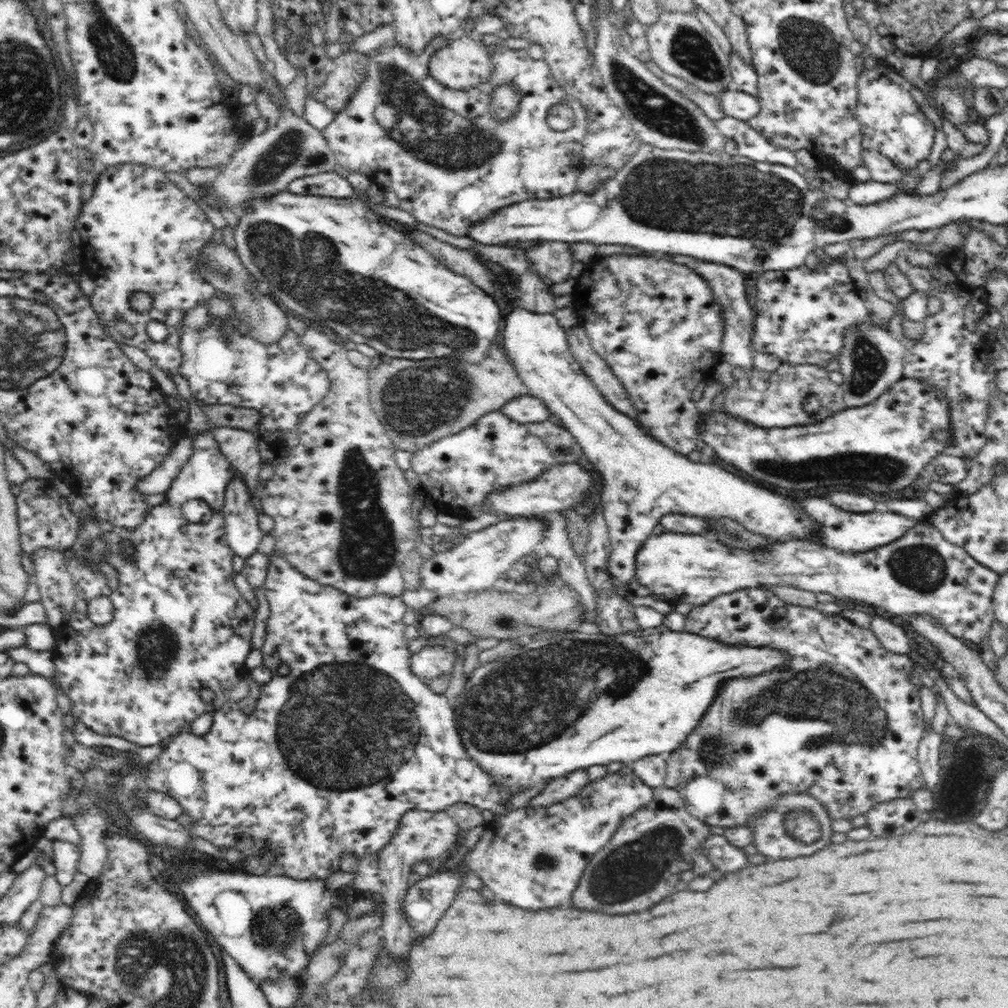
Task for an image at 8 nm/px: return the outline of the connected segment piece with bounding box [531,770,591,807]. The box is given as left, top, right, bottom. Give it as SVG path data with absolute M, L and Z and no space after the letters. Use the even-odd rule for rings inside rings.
M584 770L567 772L564 776L547 781L543 791L531 800L531 806L546 807L556 804L556 802L562 802L566 798L580 794L580 790L590 782L590 778Z

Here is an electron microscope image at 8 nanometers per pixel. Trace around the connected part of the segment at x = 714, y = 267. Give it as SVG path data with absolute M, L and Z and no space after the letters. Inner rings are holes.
M671 255L666 257L670 258L672 262L678 265L684 265L702 276L712 289L714 301L720 305L722 309L722 317L724 317L724 332L722 340L722 358L730 364L730 366L737 366L743 370L750 370L754 366L754 350L752 345L752 333L754 330L753 322L755 321L755 310L748 303L746 298L746 288L744 288L744 278L740 272L722 266L716 262L706 262L698 260L691 256Z

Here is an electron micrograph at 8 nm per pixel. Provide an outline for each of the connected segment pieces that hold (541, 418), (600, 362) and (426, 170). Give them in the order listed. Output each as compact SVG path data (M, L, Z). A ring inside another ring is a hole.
M530 395L520 396L506 402L500 411L506 417L523 425L548 421L551 415L550 409L540 399Z
M583 327L567 328L568 340L571 344L572 356L581 366L594 386L616 410L637 420L637 410L629 401L628 393L608 363L595 351L589 349L587 336Z
M436 36L432 40L430 46L426 46L424 50L420 52L413 52L413 50L408 50L407 48L402 48L400 45L396 44L395 47L391 49L379 48L380 52L374 57L369 59L368 57L368 68L366 68L366 78L364 82L358 84L356 92L352 94L346 108L342 112L336 112L334 120L326 126L326 130L323 130L323 135L328 141L329 148L336 155L337 163L343 166L348 171L359 172L365 174L372 180L372 182L378 184L380 188L389 188L398 195L400 199L400 208L407 213L410 213L416 221L424 225L433 226L434 228L443 230L448 234L456 237L466 237L469 234L469 228L475 223L485 222L490 219L495 211L501 210L501 208L513 206L514 204L519 204L520 202L526 200L546 200L548 198L558 198L563 197L572 192L577 192L578 187L576 186L576 180L578 174L580 174L583 166L581 162L581 150L584 137L587 133L588 123L580 122L580 124L573 124L572 128L568 130L552 130L550 125L546 124L546 114L552 106L556 104L567 104L573 109L573 113L576 114L576 118L582 118L583 106L576 99L572 99L567 95L566 90L564 90L559 84L557 84L554 77L553 71L551 70L550 63L544 59L535 60L528 54L526 49L514 50L509 49L506 46L489 44L487 46L487 51L489 52L491 63L492 63L492 74L488 77L486 82L480 83L478 86L470 87L466 90L454 90L440 84L436 81L430 71L428 71L428 60L430 56L446 46L447 37ZM500 85L512 85L516 89L516 93L520 95L520 104L516 108L516 112L508 118L508 120L497 120L495 116L491 113L490 103L492 100L491 94L493 90Z

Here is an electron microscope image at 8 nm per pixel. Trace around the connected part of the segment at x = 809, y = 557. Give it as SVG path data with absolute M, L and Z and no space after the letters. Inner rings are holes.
M932 524L928 526L914 526L902 538L863 553L845 553L832 548L824 548L818 542L810 540L784 544L774 544L762 550L732 550L716 540L708 540L696 534L664 531L660 535L646 538L642 548L636 554L635 577L640 584L650 588L659 597L673 604L687 602L692 606L704 606L720 594L730 594L734 590L746 588L766 588L787 584L800 590L810 592L824 592L832 594L837 600L848 602L866 602L868 606L900 616L931 616L939 622L945 631L960 640L968 640L980 644L984 638L988 639L990 624L994 622L992 594L1000 580L1000 575L993 570L976 562L963 548L948 542Z

